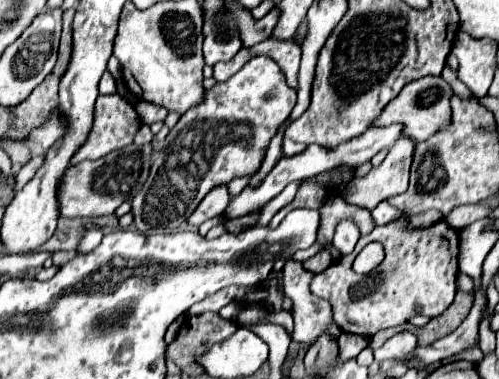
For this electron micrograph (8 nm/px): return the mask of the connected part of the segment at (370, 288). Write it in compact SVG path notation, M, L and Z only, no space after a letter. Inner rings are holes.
M395 221L375 227L369 235L361 237L351 255L339 257L323 273L317 273L309 287L313 295L319 295L333 305L337 325L345 333L373 337L377 331L401 325L415 315L431 319L439 317L455 297L457 255L459 231L449 227L445 221L411 231L405 229L405 221ZM371 241L379 241L385 247L385 261L373 273L357 275L353 271L353 261Z

